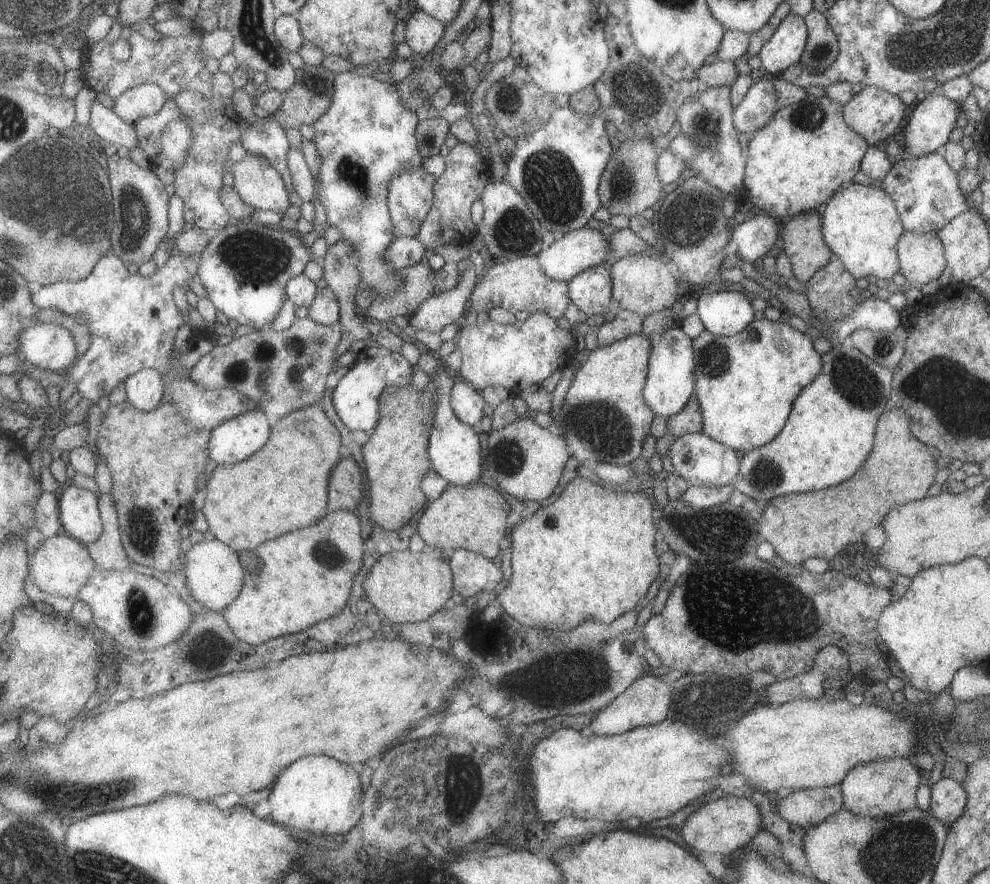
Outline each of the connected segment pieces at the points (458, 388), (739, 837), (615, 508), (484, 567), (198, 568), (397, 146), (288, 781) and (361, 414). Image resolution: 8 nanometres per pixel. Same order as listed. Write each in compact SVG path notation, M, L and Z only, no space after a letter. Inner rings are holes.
M456 376L452 388L452 405L457 416L468 425L475 426L485 416L485 398L471 382Z
M727 794L726 797L701 805L685 818L677 833L686 842L687 848L727 856L733 850L743 848L760 828L761 813L756 804L745 797Z
M577 478L572 480L565 489L565 492L559 497L557 502L549 506L543 506L537 510L537 514L533 514L531 520L521 520L511 532L510 551L512 553L513 576L506 586L505 590L500 592L498 599L505 607L505 610L516 618L521 624L529 628L549 629L556 631L570 631L572 628L578 627L579 624L587 622L587 619L593 622L609 624L624 612L631 611L636 604L644 598L648 592L648 588L652 586L652 582L659 577L659 560L655 556L655 541L658 539L658 530L656 522L651 518L651 502L645 498L642 489L635 492L621 492L616 488L604 488L595 481L585 478Z
M467 549L451 552L454 588L463 597L479 595L503 580L503 570L489 557Z
M217 538L197 544L189 552L189 564L187 564L188 587L193 592L193 596L199 602L211 606L214 611L223 611L234 600L240 597L244 590L246 572L241 564L239 554L228 544Z
M339 69L334 86L337 94L333 95L331 108L313 125L313 142L321 157L317 176L318 199L325 210L327 225L335 226L341 232L341 238L347 239L358 250L362 281L369 286L369 290L374 291L375 296L386 296L401 284L394 265L384 259L386 248L395 240L388 201L389 183L403 170L410 171L422 166L424 156L418 147L417 129L423 115L409 110L402 103L398 86L393 82L380 82L370 75L357 76L356 73Z
M307 756L291 764L269 796L272 818L282 826L314 835L347 835L364 815L366 790L359 772L329 756Z
M377 344L366 347L357 354L353 368L338 382L334 392L334 403L343 422L353 430L373 434L381 420L380 398L387 387L399 385L411 387L413 365L403 354Z

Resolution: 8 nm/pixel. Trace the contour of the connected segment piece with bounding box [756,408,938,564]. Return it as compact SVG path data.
M900 408L886 409L877 419L874 441L865 464L849 480L825 488L821 492L797 493L772 498L762 508L762 517L757 521L759 538L767 540L777 556L789 564L799 564L807 558L823 558L829 561L840 554L844 546L853 542L863 545L863 533L871 526L881 525L883 516L891 507L916 501L928 496L928 490L937 474L933 450L912 435L909 416Z

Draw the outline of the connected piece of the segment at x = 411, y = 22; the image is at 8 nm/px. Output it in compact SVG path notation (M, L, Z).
M418 9L408 20L405 41L414 55L426 56L440 43L446 26L428 12Z

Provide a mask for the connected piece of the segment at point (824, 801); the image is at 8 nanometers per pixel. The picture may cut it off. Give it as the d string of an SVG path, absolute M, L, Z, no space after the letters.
M840 785L794 790L775 804L781 818L806 830L843 806Z

